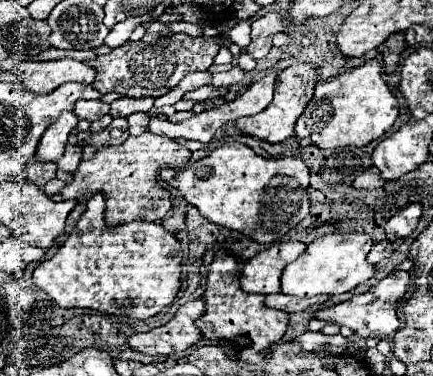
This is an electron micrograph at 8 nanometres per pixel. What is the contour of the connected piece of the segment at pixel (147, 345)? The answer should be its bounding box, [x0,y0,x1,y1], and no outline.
[128,299,204,355]

